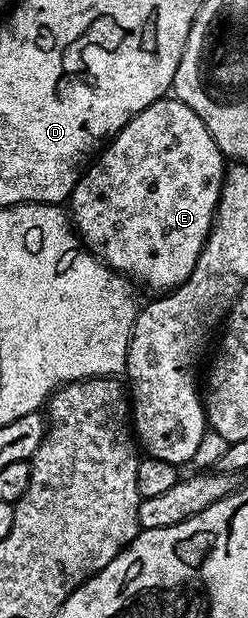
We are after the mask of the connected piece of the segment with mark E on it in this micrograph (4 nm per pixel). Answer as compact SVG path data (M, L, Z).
M164 98L153 102L145 110L141 110L127 123L121 131L107 141L105 147L82 169L79 181L71 191L69 197L69 219L81 241L82 247L88 252L95 253L112 272L120 276L130 278L136 285L144 284L147 288L156 288L156 293L163 294L168 290L174 290L186 282L189 274L197 266L197 258L205 246L207 236L211 233L211 223L215 220L215 211L219 205L219 195L223 189L223 177L225 175L225 157L213 134L201 122L201 118L185 102L174 98Z

